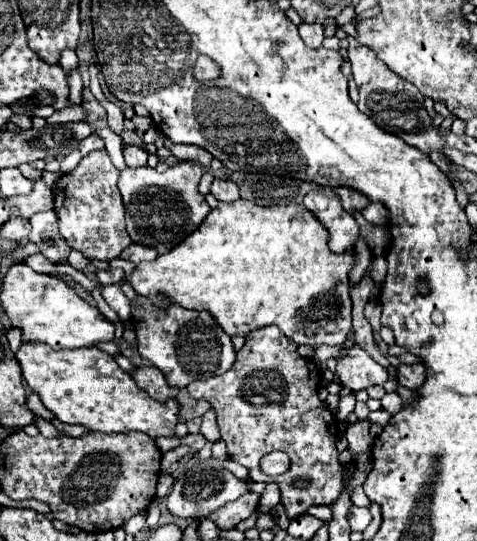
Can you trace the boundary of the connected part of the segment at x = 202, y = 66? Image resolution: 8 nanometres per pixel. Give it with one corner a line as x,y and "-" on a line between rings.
200,55
194,67
194,77
198,81
210,81
210,79
216,79
218,75
220,75
218,63
214,63
214,59
210,59
208,55

